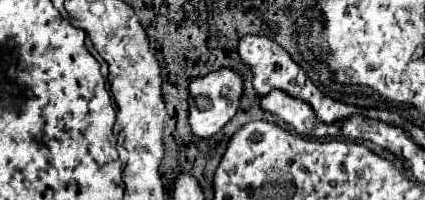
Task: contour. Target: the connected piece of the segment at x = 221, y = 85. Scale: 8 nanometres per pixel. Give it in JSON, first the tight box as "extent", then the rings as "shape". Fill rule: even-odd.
{"extent":[187,69,243,139],"shape":[[[219,69],[205,77],[195,79],[189,85],[189,117],[187,117],[187,121],[189,121],[191,133],[197,135],[199,139],[207,139],[207,137],[215,135],[237,113],[241,91],[243,91],[243,79],[231,69]]]}

